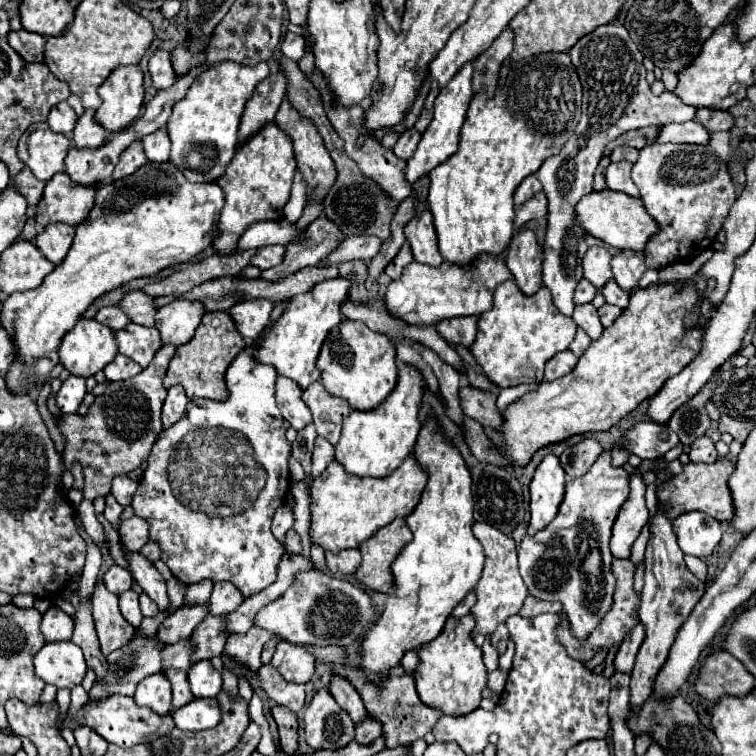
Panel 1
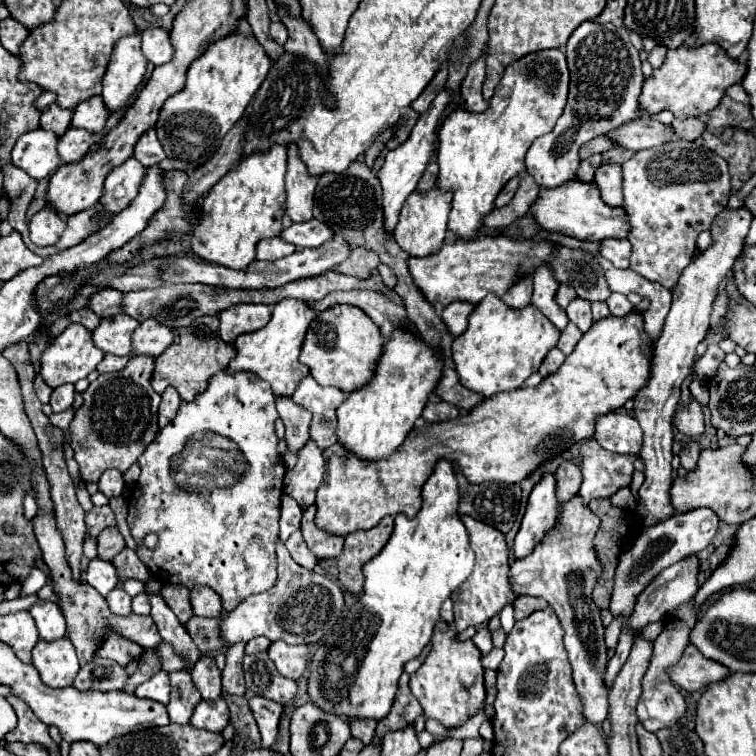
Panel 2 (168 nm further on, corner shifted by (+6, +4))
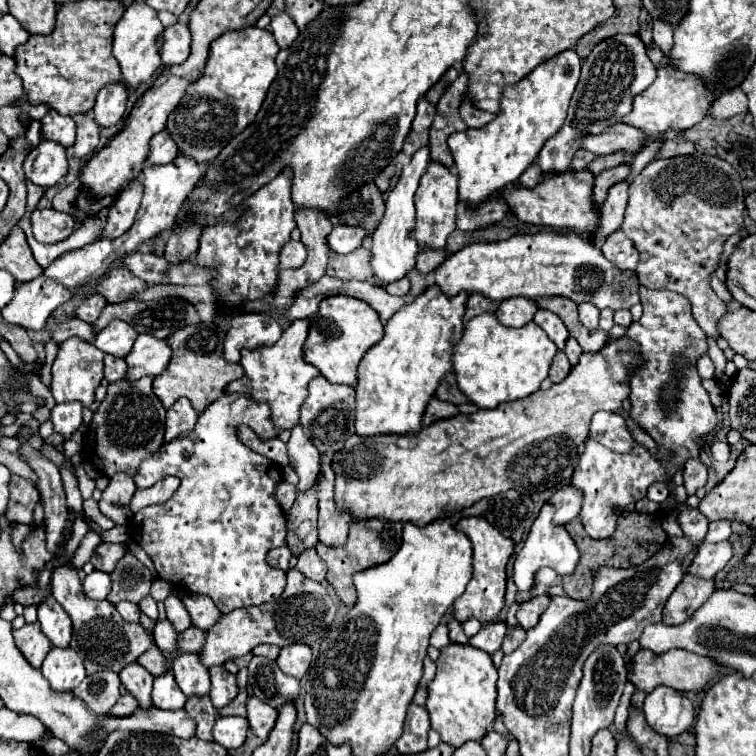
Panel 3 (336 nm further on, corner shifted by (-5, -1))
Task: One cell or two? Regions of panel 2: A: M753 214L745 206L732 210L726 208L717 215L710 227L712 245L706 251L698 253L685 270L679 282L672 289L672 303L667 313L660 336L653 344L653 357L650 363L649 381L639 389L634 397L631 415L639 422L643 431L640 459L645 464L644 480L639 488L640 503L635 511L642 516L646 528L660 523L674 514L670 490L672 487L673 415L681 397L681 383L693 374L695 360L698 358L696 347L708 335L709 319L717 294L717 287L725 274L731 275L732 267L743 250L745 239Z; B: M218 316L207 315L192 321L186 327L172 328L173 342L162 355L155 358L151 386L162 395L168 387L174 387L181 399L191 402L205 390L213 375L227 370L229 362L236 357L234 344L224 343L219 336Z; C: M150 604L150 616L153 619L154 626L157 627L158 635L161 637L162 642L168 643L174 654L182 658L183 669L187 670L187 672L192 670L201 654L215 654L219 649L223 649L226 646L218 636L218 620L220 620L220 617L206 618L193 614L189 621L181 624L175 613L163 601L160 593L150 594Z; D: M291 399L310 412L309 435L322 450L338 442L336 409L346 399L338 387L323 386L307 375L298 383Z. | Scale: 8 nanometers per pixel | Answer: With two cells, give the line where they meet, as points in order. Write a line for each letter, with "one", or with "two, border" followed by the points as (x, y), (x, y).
A: one
B: one
C: two, border (184, 624), (186, 632), (202, 653)
D: one

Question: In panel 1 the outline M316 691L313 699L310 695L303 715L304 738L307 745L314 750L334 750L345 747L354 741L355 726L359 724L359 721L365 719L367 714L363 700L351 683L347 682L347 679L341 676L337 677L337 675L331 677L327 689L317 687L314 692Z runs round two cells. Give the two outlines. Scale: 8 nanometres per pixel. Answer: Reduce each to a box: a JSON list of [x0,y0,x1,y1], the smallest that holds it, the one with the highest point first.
[[328,675,367,724],[303,687,356,750]]

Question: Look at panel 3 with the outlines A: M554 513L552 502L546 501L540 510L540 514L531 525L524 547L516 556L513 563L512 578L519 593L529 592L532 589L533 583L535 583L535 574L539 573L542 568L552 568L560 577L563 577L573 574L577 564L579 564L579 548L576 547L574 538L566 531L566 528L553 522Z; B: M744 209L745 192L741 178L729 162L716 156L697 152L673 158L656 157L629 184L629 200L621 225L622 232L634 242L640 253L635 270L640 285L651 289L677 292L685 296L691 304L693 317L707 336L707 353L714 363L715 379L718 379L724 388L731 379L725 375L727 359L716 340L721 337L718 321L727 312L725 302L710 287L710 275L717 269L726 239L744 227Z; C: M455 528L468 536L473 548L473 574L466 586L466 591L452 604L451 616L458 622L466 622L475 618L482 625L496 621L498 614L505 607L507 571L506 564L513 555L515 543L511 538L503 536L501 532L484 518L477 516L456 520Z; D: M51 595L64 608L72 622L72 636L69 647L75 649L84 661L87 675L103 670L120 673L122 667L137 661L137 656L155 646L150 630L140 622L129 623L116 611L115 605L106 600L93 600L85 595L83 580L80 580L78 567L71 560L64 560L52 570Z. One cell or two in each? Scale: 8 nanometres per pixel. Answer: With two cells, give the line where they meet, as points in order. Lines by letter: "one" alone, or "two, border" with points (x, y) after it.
A: one
B: one
C: one
D: one

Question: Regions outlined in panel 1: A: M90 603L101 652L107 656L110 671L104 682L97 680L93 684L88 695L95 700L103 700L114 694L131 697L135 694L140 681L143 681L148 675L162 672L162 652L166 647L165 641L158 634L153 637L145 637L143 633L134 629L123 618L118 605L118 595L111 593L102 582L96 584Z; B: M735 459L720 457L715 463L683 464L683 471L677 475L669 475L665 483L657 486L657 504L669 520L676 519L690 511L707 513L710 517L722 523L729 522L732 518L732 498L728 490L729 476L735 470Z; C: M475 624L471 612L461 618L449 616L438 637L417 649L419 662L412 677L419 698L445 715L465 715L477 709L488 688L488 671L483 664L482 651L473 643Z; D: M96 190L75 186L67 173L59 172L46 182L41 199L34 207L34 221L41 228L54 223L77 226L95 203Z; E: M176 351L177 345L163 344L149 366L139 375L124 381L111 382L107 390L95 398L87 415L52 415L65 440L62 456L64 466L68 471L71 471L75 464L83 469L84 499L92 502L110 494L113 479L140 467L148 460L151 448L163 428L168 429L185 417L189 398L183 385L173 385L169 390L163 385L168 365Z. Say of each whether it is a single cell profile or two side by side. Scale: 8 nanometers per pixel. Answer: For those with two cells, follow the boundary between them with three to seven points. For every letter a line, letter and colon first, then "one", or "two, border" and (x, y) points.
A: two, border (136, 630), (130, 639), (107, 656)
B: one
C: one
D: one
E: two, border (168, 390), (161, 407), (161, 424), (164, 427)

